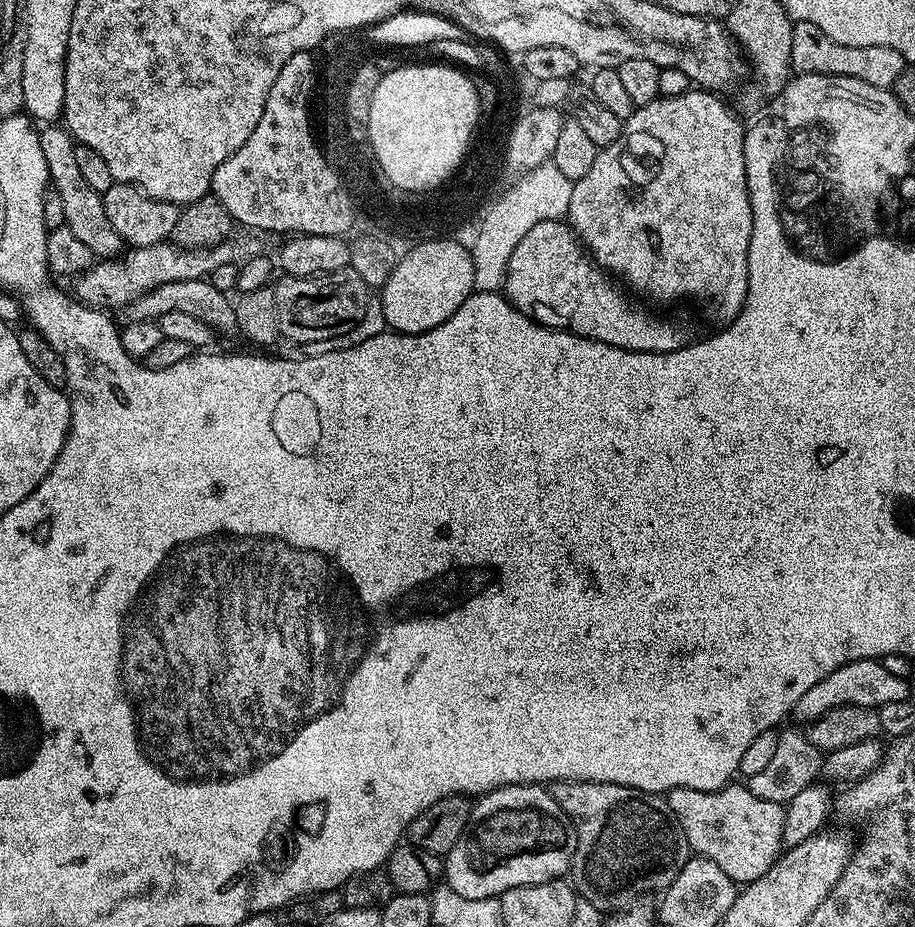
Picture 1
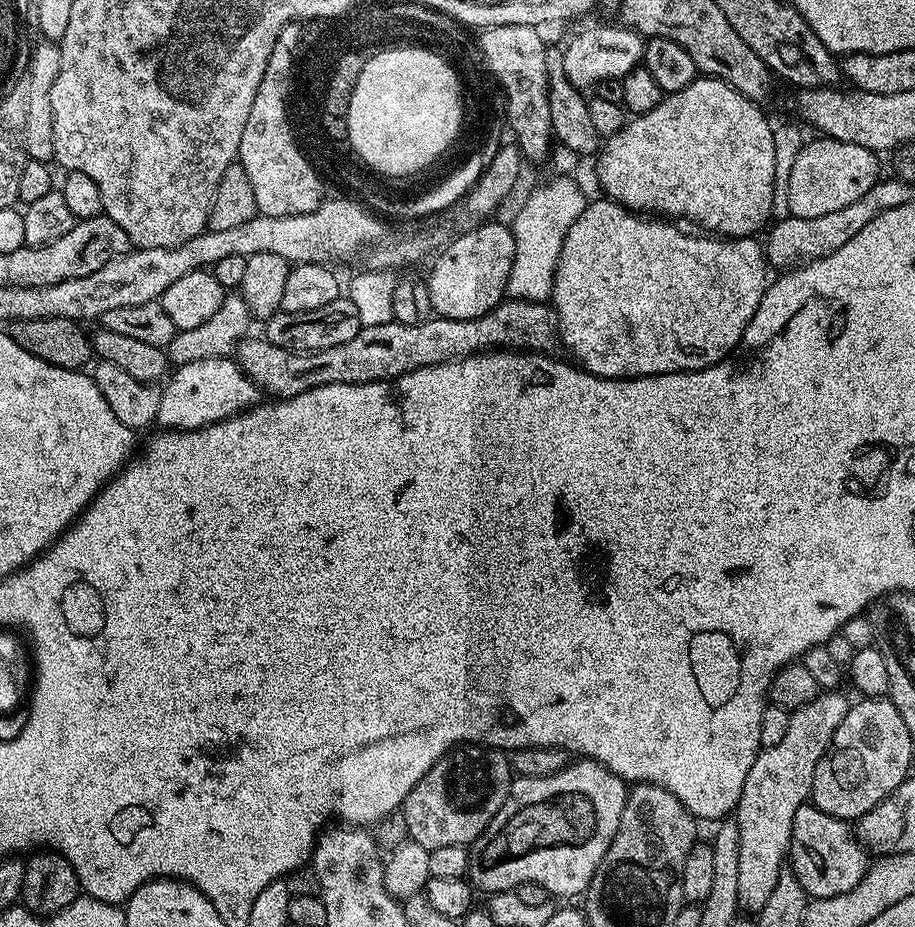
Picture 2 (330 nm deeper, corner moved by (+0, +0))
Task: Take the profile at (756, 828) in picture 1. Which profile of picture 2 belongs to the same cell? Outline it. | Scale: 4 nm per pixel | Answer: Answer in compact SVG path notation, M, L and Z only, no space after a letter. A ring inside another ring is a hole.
M809 802L798 806L792 827L792 845L788 847L790 872L802 890L812 899L833 898L853 890L868 872L870 856L854 835L849 821L839 820Z

